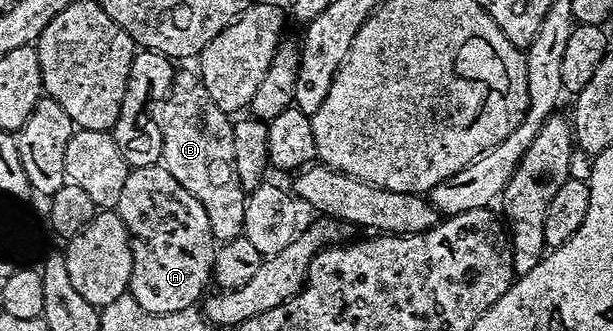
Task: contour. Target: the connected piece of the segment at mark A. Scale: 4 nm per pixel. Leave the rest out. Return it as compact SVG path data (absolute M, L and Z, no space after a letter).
M155 164L152 166L136 166L131 169L128 180L124 180L124 189L120 195L120 204L116 207L116 212L120 216L120 220L124 220L124 228L128 228L128 236L130 237L132 276L130 277L128 293L136 300L136 304L140 308L144 308L144 312L152 312L153 314L180 312L184 308L194 306L197 303L197 298L200 297L199 299L201 299L207 293L206 285L211 285L214 272L214 255L216 253L216 239L212 232L212 224L208 224L208 212L204 212L204 204L200 204L200 200L196 200L196 196L192 196L192 192L188 192L188 188L184 188L184 184L180 184L180 180L176 180L176 176L172 176L172 172L168 172L165 166Z

